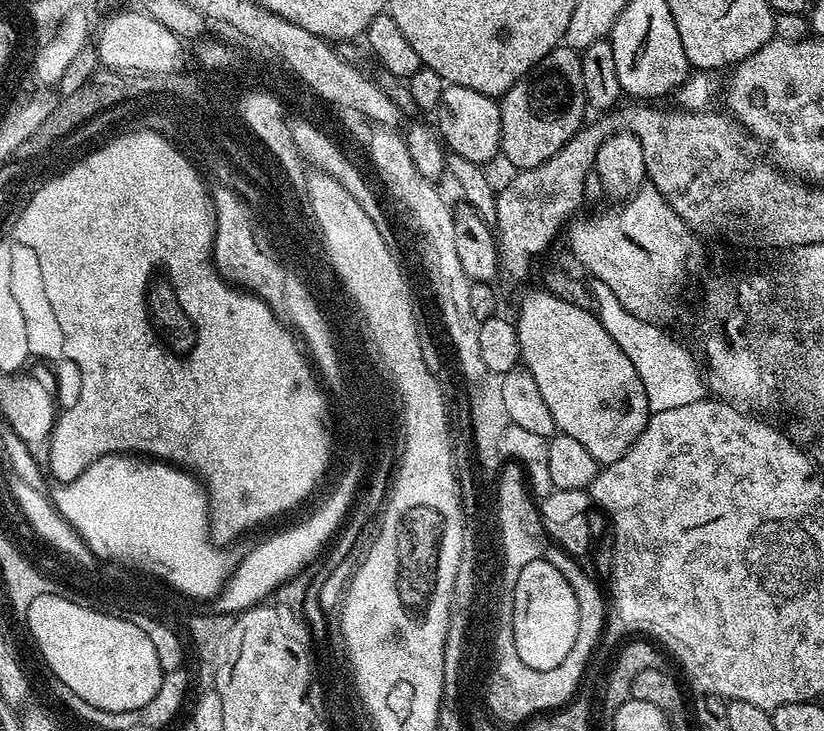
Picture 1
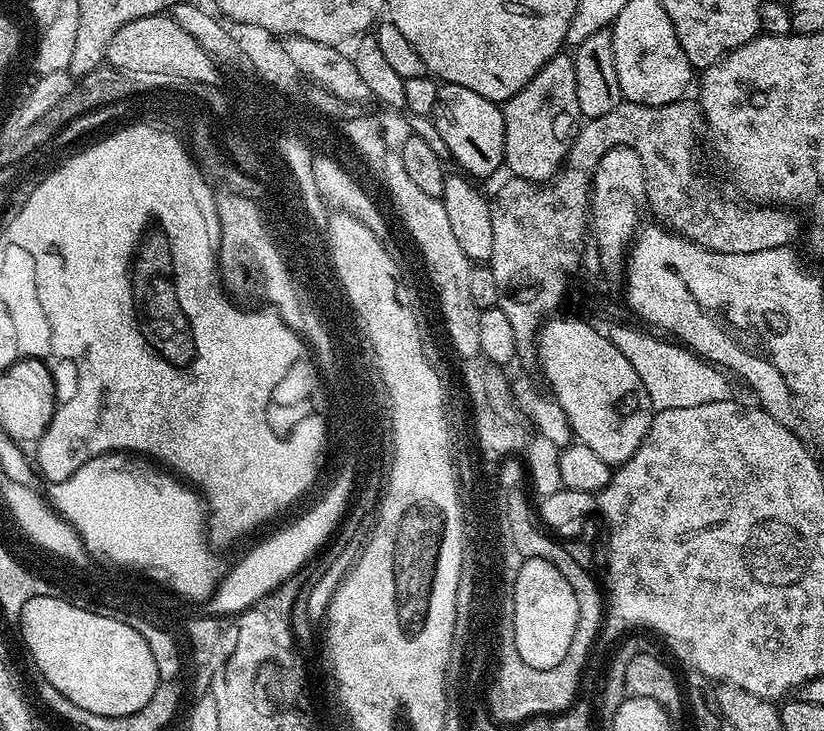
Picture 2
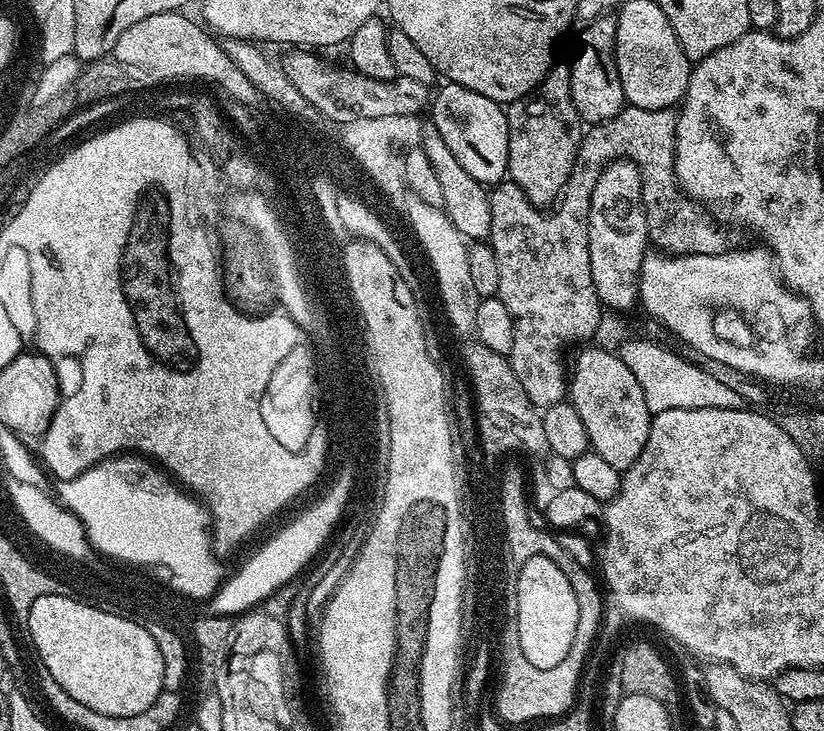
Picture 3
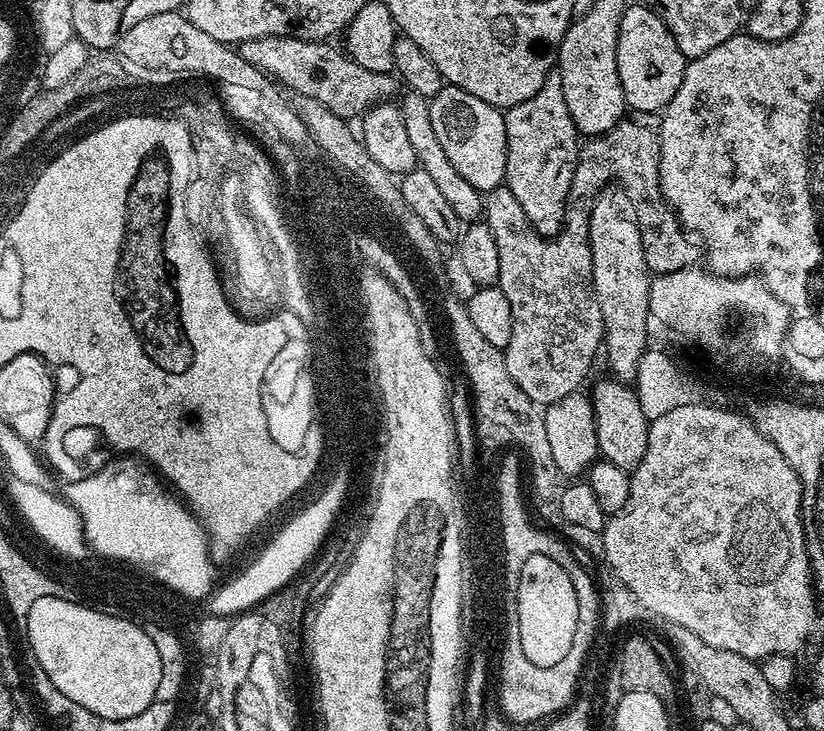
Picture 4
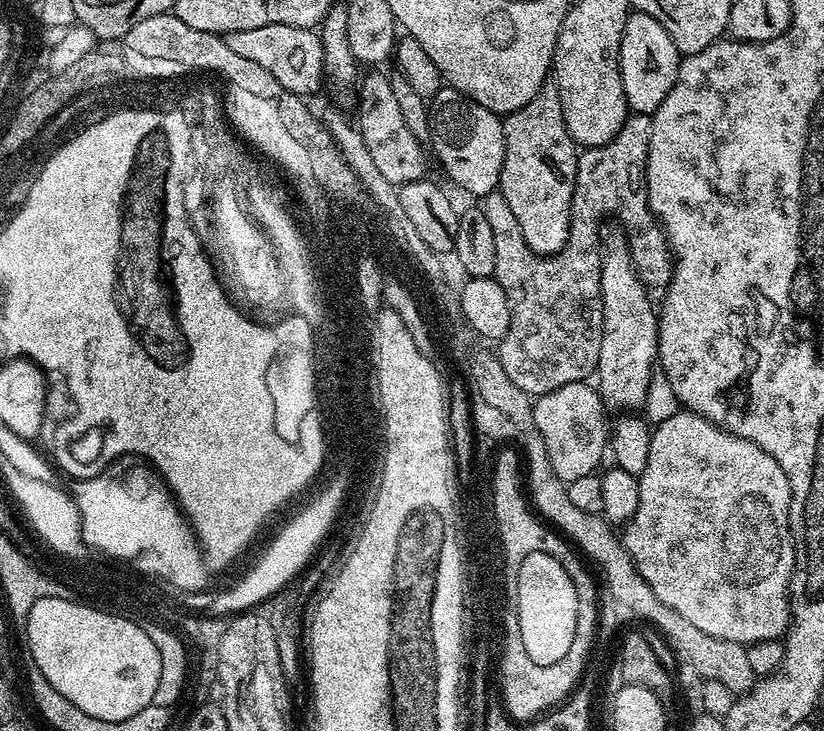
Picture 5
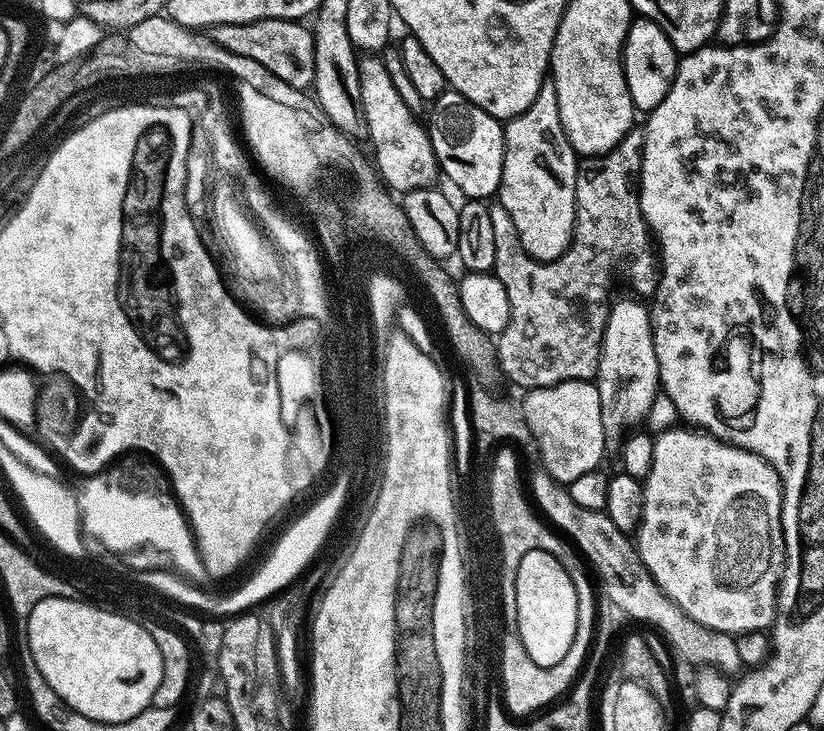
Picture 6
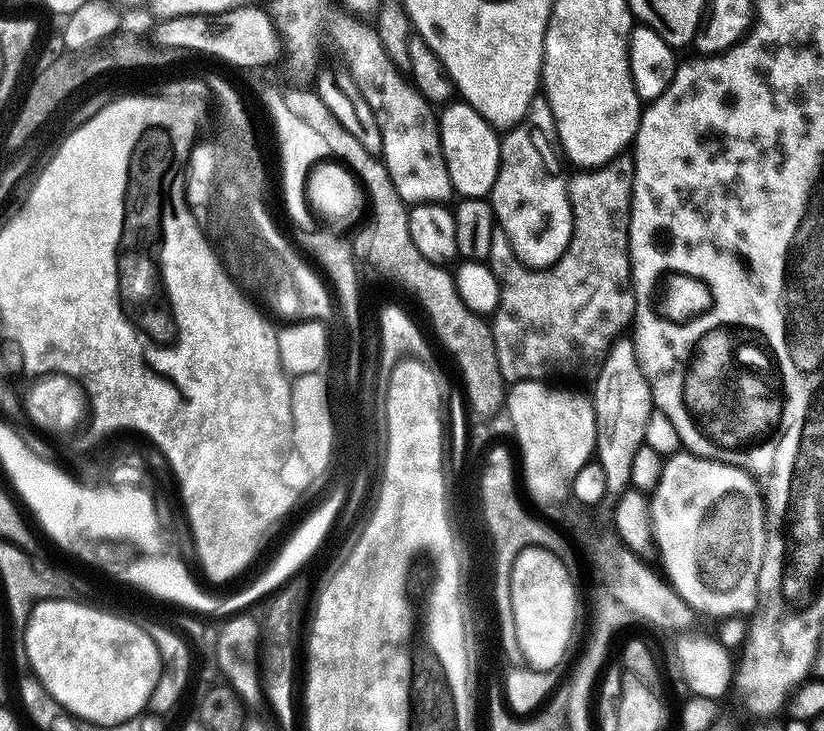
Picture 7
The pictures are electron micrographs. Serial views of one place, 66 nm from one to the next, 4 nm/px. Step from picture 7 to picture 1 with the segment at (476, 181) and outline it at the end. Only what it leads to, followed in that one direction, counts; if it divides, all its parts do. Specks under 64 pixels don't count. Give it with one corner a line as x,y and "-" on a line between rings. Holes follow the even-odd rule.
449,84
442,94
442,102
438,109
438,135
451,155
460,155
466,162
474,162
488,166
500,151
500,105
486,94
478,94
478,90
470,90
466,86

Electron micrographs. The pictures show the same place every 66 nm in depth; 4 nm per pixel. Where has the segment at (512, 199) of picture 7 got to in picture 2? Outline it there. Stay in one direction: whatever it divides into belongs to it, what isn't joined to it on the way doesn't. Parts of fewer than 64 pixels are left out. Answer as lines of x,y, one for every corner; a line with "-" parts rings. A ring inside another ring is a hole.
561,54
550,58
518,94
514,94
508,100
503,101
504,129
506,130
506,142
504,143
503,167
509,168
512,176
523,180
529,180
535,184
543,184
552,179
557,172
564,167
564,160
568,157
570,146
574,138
580,132
582,117
578,106
578,74
576,62
571,55

